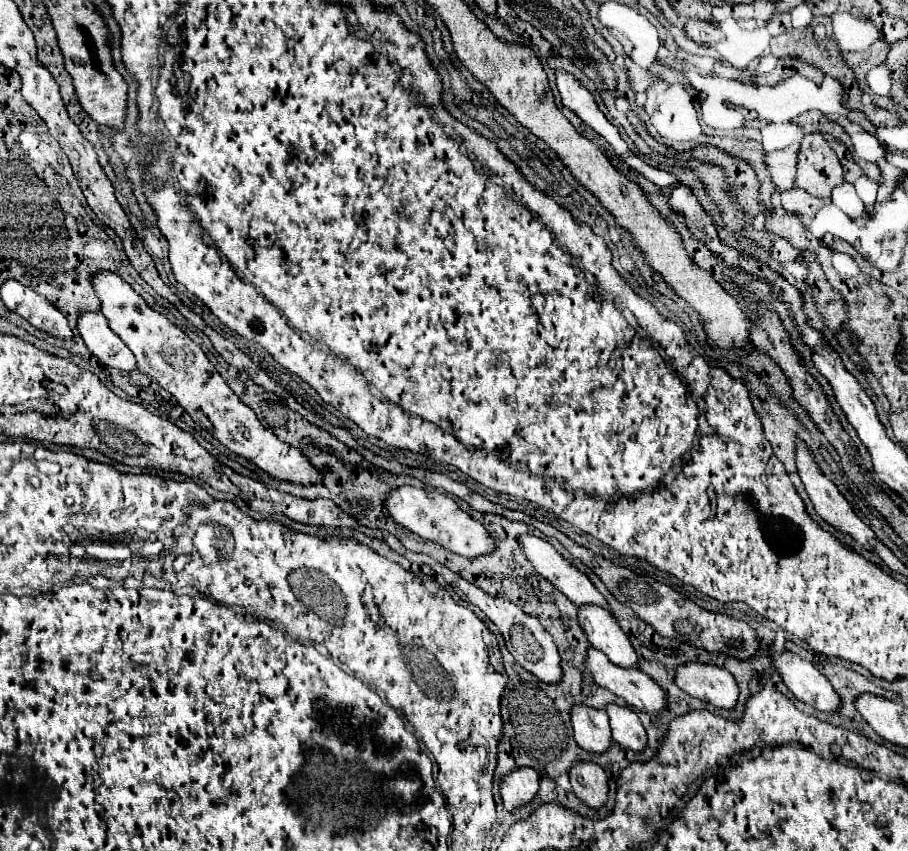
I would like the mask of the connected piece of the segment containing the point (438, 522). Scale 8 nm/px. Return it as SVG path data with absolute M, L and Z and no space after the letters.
M400 486L396 490L390 490L390 496L384 498L384 508L390 512L390 516L398 524L408 528L410 532L414 532L426 540L432 540L432 542L444 546L446 550L452 550L454 554L460 554L464 558L476 558L476 556L488 554L496 548L496 544L492 542L492 538L488 536L484 526L480 526L476 520L470 518L470 514L460 510L460 506L446 494L426 492L426 490L414 488L414 486Z

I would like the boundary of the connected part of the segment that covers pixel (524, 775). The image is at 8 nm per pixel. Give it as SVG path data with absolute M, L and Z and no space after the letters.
M516 768L506 774L500 782L500 796L504 800L504 808L508 812L516 812L520 804L526 804L538 792L540 774L528 768Z

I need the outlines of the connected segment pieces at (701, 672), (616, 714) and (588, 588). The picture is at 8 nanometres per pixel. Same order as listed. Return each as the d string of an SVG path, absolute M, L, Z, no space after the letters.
M688 662L676 670L676 686L686 694L706 700L718 708L734 708L738 686L726 668L714 664Z
M608 704L604 706L610 718L610 730L612 730L612 740L632 748L632 750L642 750L646 746L646 732L644 726L640 724L636 712L628 706L618 706L618 704Z
M534 534L518 536L516 540L520 540L520 548L524 550L528 562L532 562L534 570L542 578L552 582L570 602L574 602L576 606L598 604L608 608L604 596L594 588L588 576L574 568L550 542Z

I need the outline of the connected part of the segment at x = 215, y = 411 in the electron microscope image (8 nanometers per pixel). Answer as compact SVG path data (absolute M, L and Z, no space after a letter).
M100 270L92 274L92 288L100 298L100 312L108 320L108 326L136 356L138 370L148 374L166 392L170 392L196 424L206 428L234 454L248 458L258 468L278 480L290 480L296 484L320 482L320 472L302 456L302 452L278 440L270 430L266 430L258 422L256 414L230 390L226 380L216 370L212 370L214 366L210 364L202 348L194 344L166 316L152 310L146 300L132 290L128 282L124 282L118 274L110 270Z

